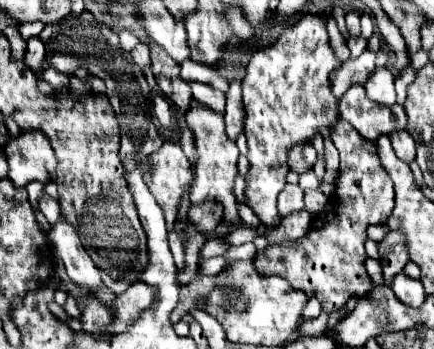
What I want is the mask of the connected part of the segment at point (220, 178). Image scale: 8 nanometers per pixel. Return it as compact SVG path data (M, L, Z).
M192 99L190 109L186 113L188 125L194 129L196 135L196 151L198 151L198 165L196 165L196 175L190 187L190 201L192 203L202 203L204 199L216 199L224 205L224 219L226 221L236 221L238 211L236 211L236 199L234 199L234 177L238 175L236 169L236 159L238 159L238 147L234 141L228 139L224 131L224 115L212 111L210 107L198 103Z

